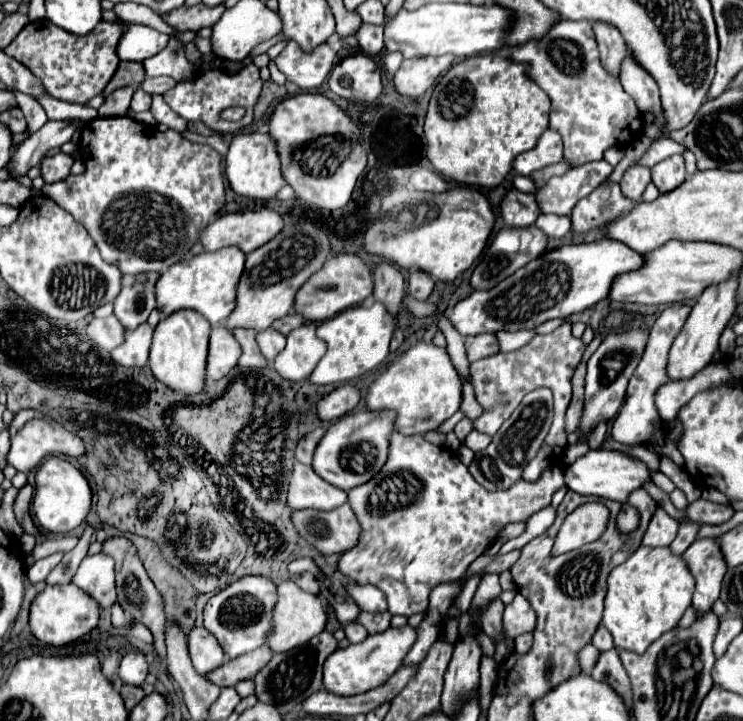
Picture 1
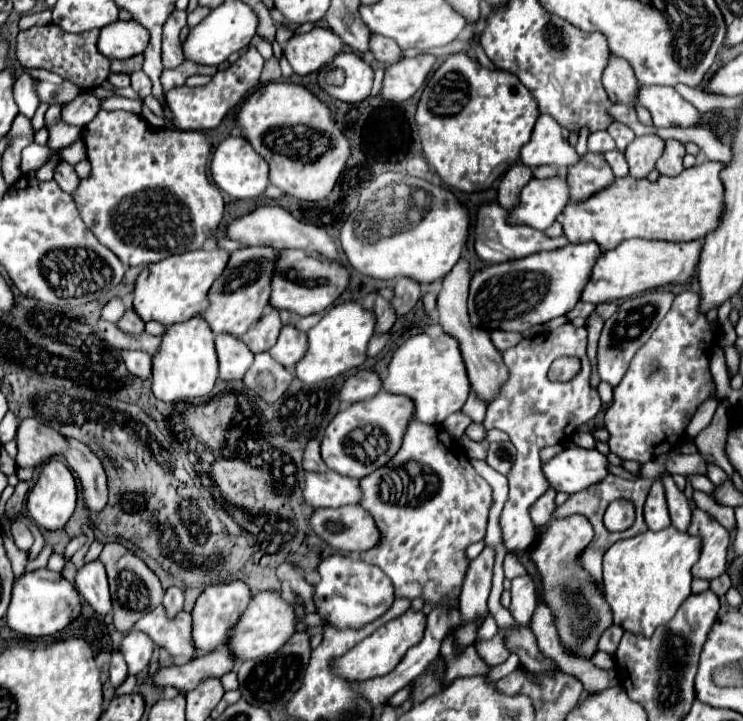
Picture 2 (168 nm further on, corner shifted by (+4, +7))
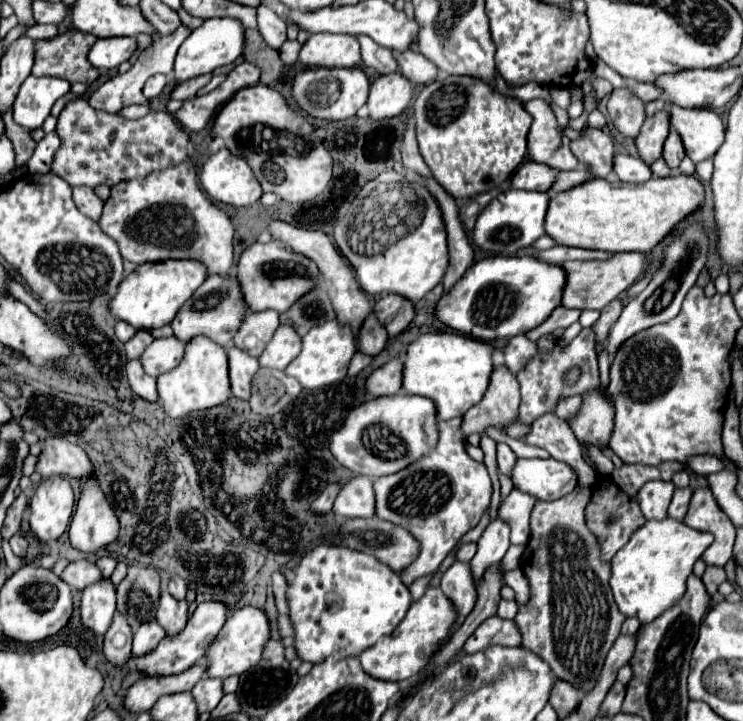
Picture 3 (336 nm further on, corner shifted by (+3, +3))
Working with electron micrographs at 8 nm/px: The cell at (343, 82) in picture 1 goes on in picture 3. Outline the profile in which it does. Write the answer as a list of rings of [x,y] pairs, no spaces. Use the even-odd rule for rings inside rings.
[[[316,68],[306,70],[294,80],[294,100],[306,114],[326,120],[344,120],[354,116],[368,100],[370,80],[362,68]]]

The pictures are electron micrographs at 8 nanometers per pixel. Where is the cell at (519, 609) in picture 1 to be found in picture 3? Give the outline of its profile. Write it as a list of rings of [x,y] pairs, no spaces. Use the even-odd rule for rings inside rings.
[[[522,570],[510,572],[510,576],[506,576],[506,584],[516,592],[516,602],[520,606],[530,600],[530,584],[528,584],[526,576],[522,576]]]

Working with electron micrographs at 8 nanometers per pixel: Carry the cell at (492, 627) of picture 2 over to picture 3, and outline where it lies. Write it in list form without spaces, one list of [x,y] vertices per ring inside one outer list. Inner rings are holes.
[[[500,600],[500,606],[498,606],[498,614],[496,616],[504,618],[504,620],[512,620],[516,616],[516,612],[518,612],[518,604],[514,600],[512,602]]]

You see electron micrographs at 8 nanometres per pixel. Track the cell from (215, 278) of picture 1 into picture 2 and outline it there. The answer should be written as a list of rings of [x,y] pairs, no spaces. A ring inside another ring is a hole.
[[[213,248],[169,256],[161,262],[145,266],[133,286],[133,310],[137,312],[137,316],[141,316],[143,322],[157,320],[165,326],[197,316],[201,310],[207,308],[207,292],[213,280],[225,270],[227,262],[229,252]]]

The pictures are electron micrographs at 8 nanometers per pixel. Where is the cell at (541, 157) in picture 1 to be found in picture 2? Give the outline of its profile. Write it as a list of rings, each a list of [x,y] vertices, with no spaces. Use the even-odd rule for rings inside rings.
[[[539,114],[531,140],[521,148],[521,162],[529,168],[555,164],[559,170],[573,166],[579,156],[567,140],[569,132],[561,128],[549,114]]]

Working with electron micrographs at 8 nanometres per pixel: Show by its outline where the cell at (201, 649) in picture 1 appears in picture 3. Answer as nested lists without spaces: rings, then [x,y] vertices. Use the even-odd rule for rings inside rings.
[[[166,590],[162,592],[162,602],[156,612],[156,622],[164,628],[166,636],[176,636],[184,630],[188,622],[188,602],[174,600]]]

